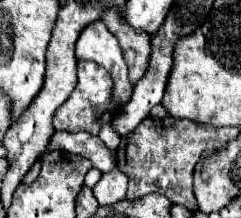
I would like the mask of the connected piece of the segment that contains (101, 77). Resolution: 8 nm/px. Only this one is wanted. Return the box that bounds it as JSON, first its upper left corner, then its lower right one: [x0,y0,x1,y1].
[52,61,118,135]

